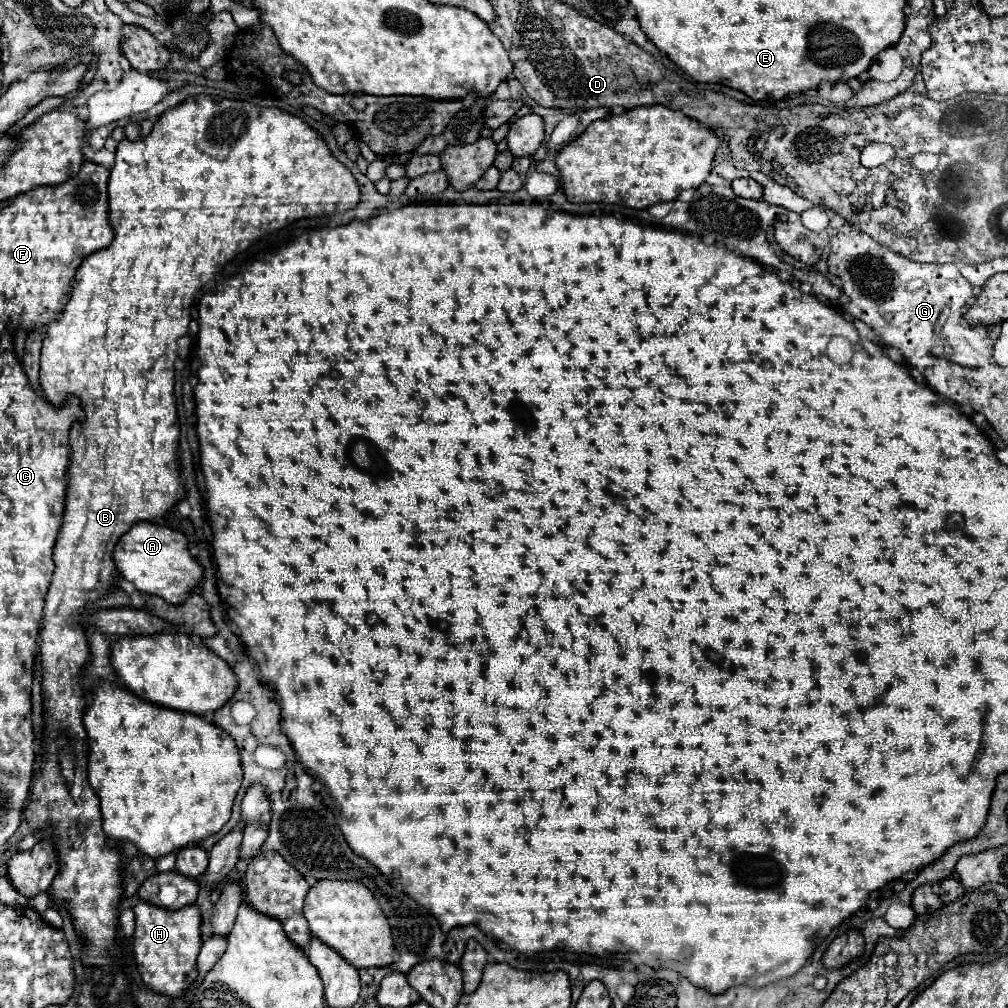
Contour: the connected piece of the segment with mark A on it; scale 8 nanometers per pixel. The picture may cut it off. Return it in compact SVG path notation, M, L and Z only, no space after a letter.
M152 522L134 524L132 530L124 534L116 544L114 560L120 574L140 592L160 596L168 604L182 604L188 598L190 590L194 590L204 578L204 568L190 554L186 536L178 530L164 528Z

